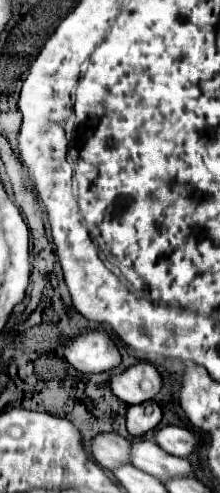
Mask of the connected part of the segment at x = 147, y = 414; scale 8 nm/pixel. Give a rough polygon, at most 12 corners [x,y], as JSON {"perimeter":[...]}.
{"perimeter":[[156,401],[130,405],[128,433],[142,437],[156,429],[162,409]]}

